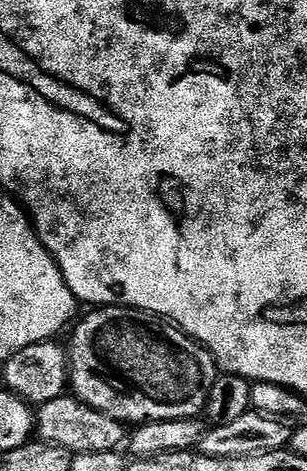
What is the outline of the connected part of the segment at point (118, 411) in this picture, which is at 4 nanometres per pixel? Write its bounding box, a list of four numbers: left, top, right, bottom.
[68,310,220,426]

